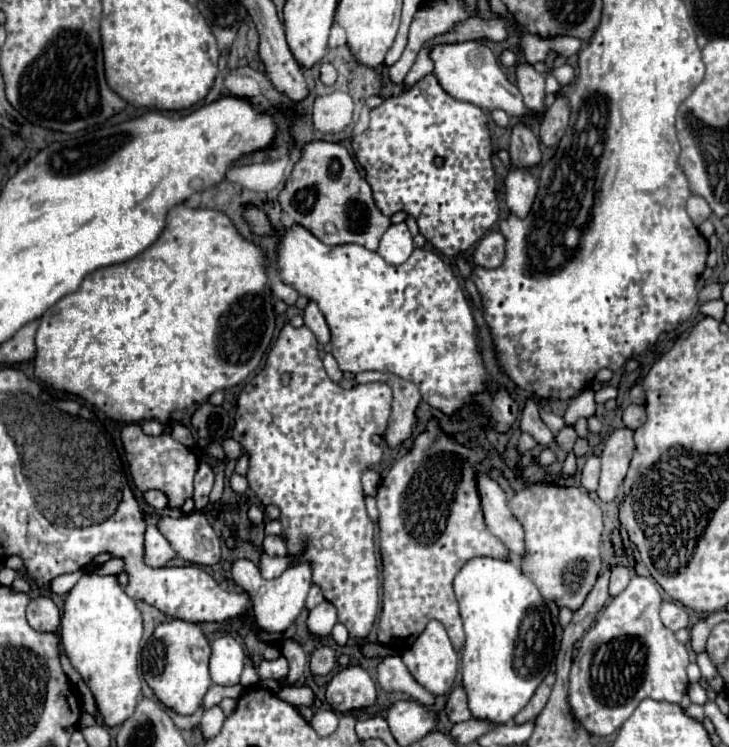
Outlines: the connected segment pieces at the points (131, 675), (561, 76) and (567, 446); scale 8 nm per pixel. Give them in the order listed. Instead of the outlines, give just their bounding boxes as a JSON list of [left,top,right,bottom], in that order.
[[61,573,143,727],[549,65,573,85],[555,427,577,451]]

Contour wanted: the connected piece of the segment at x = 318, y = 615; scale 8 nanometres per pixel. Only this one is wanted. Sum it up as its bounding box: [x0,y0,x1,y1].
[307,601,337,637]

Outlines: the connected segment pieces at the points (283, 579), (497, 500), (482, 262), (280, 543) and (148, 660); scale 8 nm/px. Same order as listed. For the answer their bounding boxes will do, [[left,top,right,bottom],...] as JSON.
[[231,559,313,633],[479,473,525,557],[473,231,505,269],[263,535,287,557],[141,619,211,715]]

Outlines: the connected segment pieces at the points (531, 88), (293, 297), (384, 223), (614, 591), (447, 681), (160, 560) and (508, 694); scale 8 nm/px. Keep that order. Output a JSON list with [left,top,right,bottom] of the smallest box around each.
[[517,65,545,115],[273,281,299,305],[279,141,391,251],[609,567,631,597],[403,621,457,695],[145,525,175,567],[453,555,553,725]]

